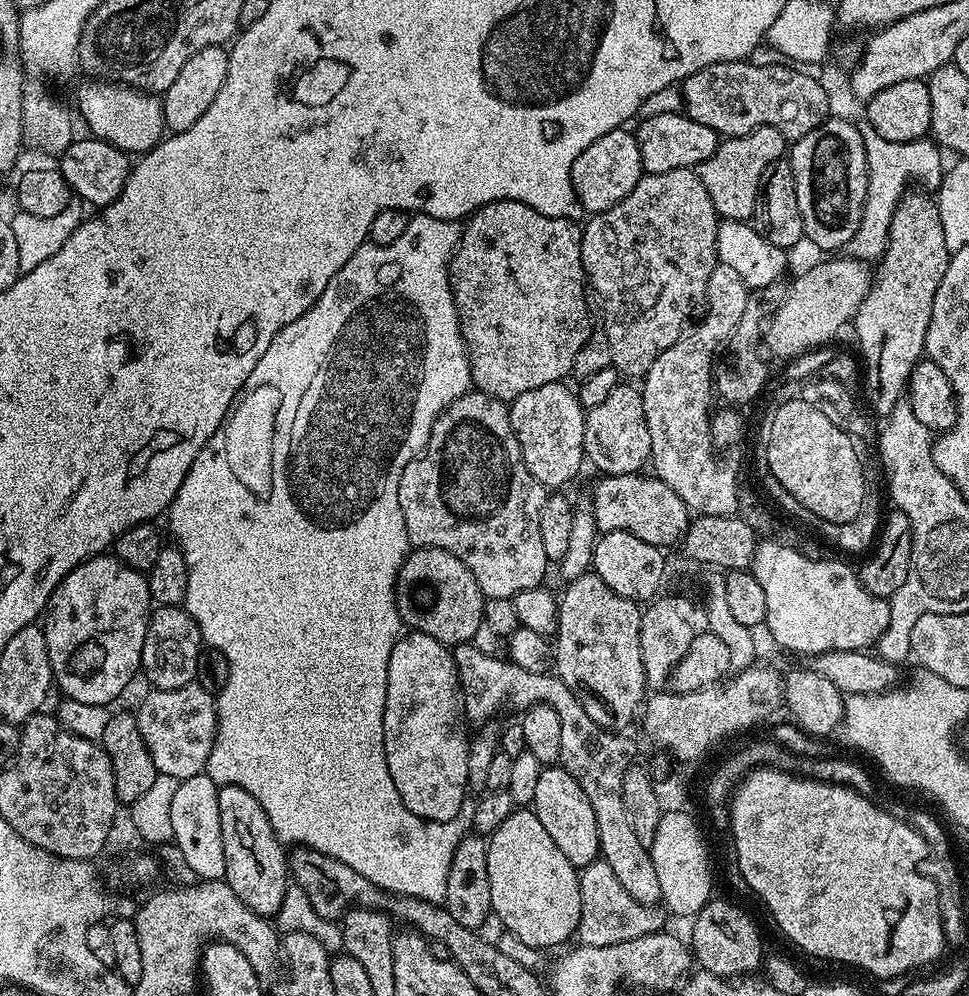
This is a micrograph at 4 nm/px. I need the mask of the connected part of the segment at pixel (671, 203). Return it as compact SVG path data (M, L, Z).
M679 168L678 170L666 170L662 174L649 172L641 175L634 190L630 190L630 194L626 194L626 198L622 198L622 202L610 206L610 210L605 212L589 215L587 219L588 225L583 225L580 233L582 266L591 291L593 288L600 295L601 302L604 303L605 320L602 324L602 330L610 342L612 367L619 370L621 377L632 378L628 376L636 376L636 378L642 378L650 370L650 366L654 366L654 358L658 358L658 354L662 354L662 350L674 346L674 342L678 342L680 337L685 335L686 329L689 327L688 319L692 316L692 307L695 306L696 299L699 296L703 297L708 291L710 274L718 262L716 239L718 238L721 217L717 216L714 202L710 202L710 194L706 194L706 186L702 186L699 175L691 168Z

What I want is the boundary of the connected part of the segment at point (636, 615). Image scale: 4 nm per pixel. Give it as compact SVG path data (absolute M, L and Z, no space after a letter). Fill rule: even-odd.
M591 570L567 581L564 587L564 593L561 591L558 596L560 613L554 637L555 675L563 684L581 684L618 719L628 720L641 711L646 700L640 653L641 605L630 598L622 598L622 594L614 594L614 590L610 590L610 586Z

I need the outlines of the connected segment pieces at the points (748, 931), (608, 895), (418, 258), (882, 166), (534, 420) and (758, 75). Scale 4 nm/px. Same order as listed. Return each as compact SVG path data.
M712 898L702 906L691 924L690 951L695 963L703 971L725 978L740 978L745 974L755 973L752 971L761 967L766 950L760 945L760 932L756 929L755 922L738 905L731 904L728 900Z
M598 858L579 869L578 875L580 921L575 935L580 936L581 945L610 946L618 942L642 938L646 934L654 934L665 927L664 920L660 917L661 909L638 902L630 894L626 894L626 890L622 890L622 882L614 878L614 870L610 870L610 866L603 858Z
M416 214L409 219L406 230L402 230L401 236L394 238L394 242L389 244L366 242L362 245L349 258L346 266L342 266L342 270L338 270L338 274L334 274L334 278L330 278L330 283L326 285L326 290L322 290L318 302L314 302L314 306L310 306L310 310L306 310L306 314L302 314L302 318L294 318L294 322L287 324L274 338L274 342L270 342L270 346L266 346L266 354L262 354L262 358L258 358L258 366L254 366L254 370L250 374L247 382L247 391L237 399L232 411L228 413L227 420L210 438L210 442L206 442L206 446L200 451L198 458L194 458L186 478L182 483L177 484L176 496L172 499L172 507L166 513L168 528L172 531L173 538L176 539L173 540L175 547L179 548L186 558L186 566L188 567L188 585L186 586L186 598L182 607L190 614L190 618L194 618L194 622L200 631L201 641L211 651L221 652L230 666L230 674L226 678L226 686L222 686L222 690L215 693L217 712L216 737L213 740L213 748L210 750L206 775L217 786L233 784L234 786L242 786L242 790L247 790L249 794L254 794L254 798L258 798L258 803L262 805L262 810L266 810L266 818L270 818L270 826L274 830L276 837L280 839L281 844L313 848L315 852L326 854L338 862L346 862L346 866L350 866L350 870L358 870L358 874L362 874L362 878L374 882L374 886L378 886L386 894L410 896L439 905L443 905L446 898L446 878L450 878L450 862L454 858L454 850L458 850L458 842L462 842L464 837L469 835L472 828L476 800L465 798L458 810L458 814L446 822L423 820L421 816L411 812L402 802L402 798L398 794L398 786L394 786L394 778L390 778L390 770L386 766L384 711L386 710L386 674L390 666L390 650L394 650L397 640L402 635L402 621L396 605L396 579L400 573L400 567L404 565L404 560L410 551L408 535L406 534L406 522L402 518L402 506L398 506L398 478L402 478L402 470L406 465L423 453L424 448L428 444L430 430L434 426L436 416L442 414L442 410L446 406L450 406L450 402L454 402L457 396L465 396L473 387L472 364L468 360L468 347L465 346L464 339L460 333L460 319L456 313L456 303L452 297L452 287L448 281L448 264L452 261L452 253L455 252L456 245L460 242L461 231L462 228L459 223Z
M866 118L859 121L858 127L866 150L868 189L862 210L862 222L858 222L858 230L854 230L854 238L850 238L846 252L851 259L876 262L886 250L890 238L890 222L894 218L898 202L909 191L908 183L911 180L925 180L932 190L939 189L942 179L942 152L928 138L910 142L890 142L890 138L882 138L882 134L878 134L878 130L874 130L874 126L870 126Z
M557 382L526 390L526 394L511 401L508 413L526 470L538 483L549 490L560 490L580 472L585 463L584 418L586 409L580 404L579 395L567 388L567 383Z
M748 60L714 62L683 80L682 108L691 120L710 126L724 138L770 126L782 133L785 141L795 142L829 119L828 92L822 84L796 66L754 66Z

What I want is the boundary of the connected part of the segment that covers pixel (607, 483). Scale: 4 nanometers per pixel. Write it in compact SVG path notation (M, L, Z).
M618 474L601 475L600 481L592 488L590 507L601 533L629 532L642 542L650 542L655 548L668 550L671 544L679 545L690 523L690 509L666 482L656 479L655 475Z

